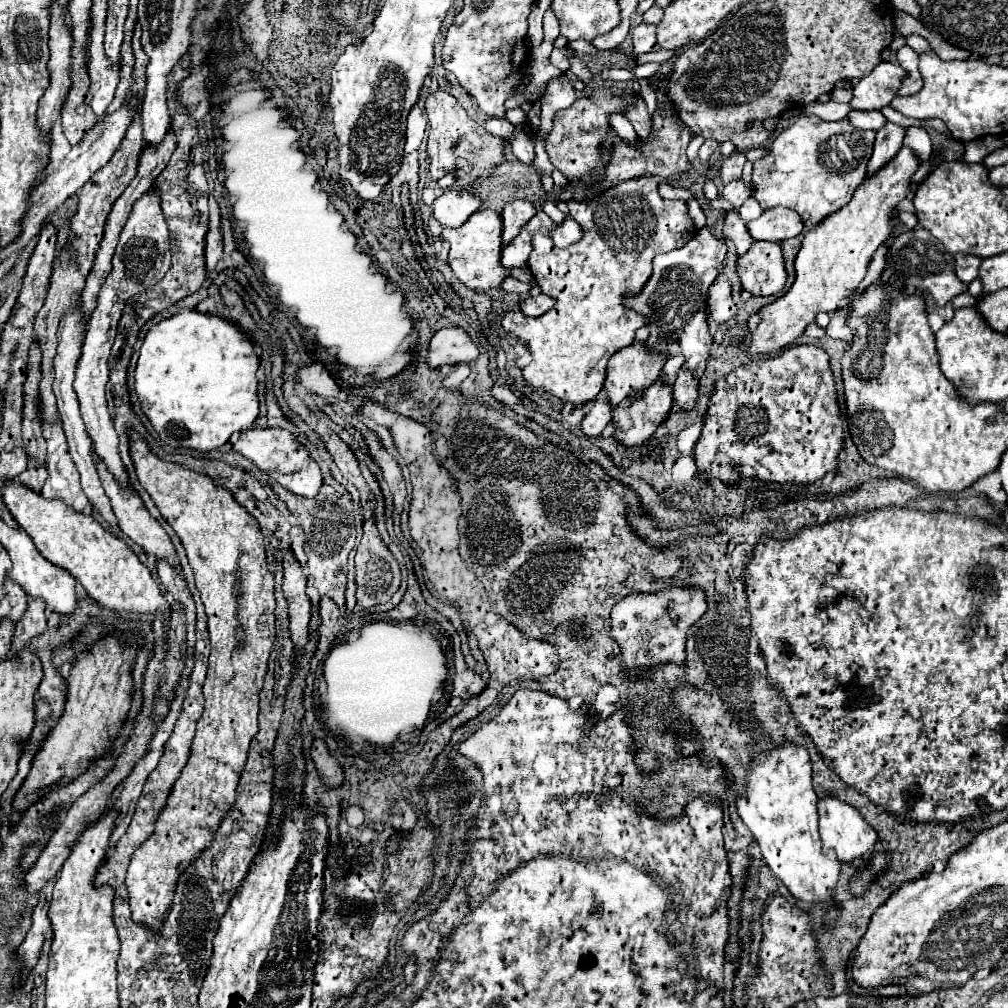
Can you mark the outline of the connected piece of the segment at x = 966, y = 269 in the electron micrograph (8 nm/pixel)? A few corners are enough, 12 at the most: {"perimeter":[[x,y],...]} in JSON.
{"perimeter":[[956,254],[956,276],[968,284],[978,276],[978,256]]}

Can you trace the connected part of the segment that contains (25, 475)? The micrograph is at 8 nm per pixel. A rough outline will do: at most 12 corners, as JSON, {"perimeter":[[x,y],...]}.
{"perimeter":[[28,462],[28,470],[16,480],[40,492],[46,480],[46,468]]}

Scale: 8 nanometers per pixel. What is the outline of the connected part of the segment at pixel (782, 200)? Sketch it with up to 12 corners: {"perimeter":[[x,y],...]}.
{"perimeter":[[798,116],[754,162],[754,198],[806,224],[862,184],[874,130]]}

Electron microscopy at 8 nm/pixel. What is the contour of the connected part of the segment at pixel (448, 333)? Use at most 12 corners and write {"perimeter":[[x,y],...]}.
{"perimeter":[[442,328],[428,344],[426,364],[470,362],[478,348],[462,328]]}

